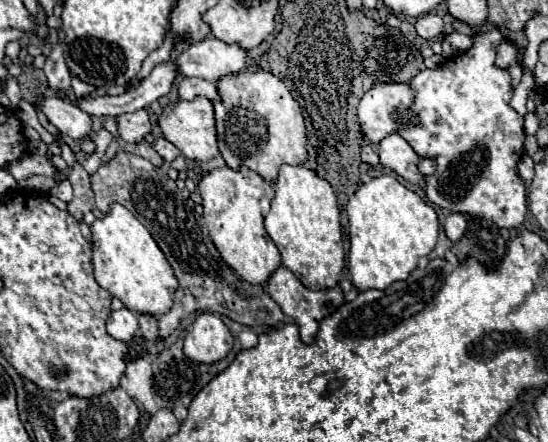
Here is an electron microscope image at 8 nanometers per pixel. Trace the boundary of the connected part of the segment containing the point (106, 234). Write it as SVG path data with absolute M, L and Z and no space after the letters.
M111 203L109 213L93 221L91 231L95 281L113 297L119 297L125 307L135 313L149 313L157 317L167 311L179 283L175 283L175 275L171 275L171 267L167 267L163 251L157 247L151 233L137 221L137 217L133 217L123 205Z

